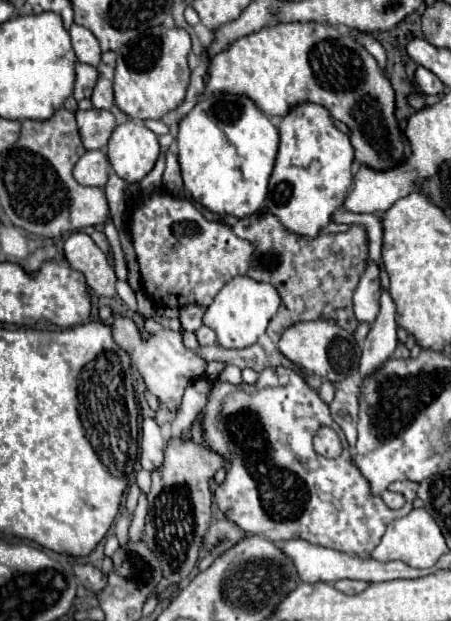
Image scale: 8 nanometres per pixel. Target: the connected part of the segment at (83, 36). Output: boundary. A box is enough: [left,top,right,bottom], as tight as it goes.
[68,23,102,67]

